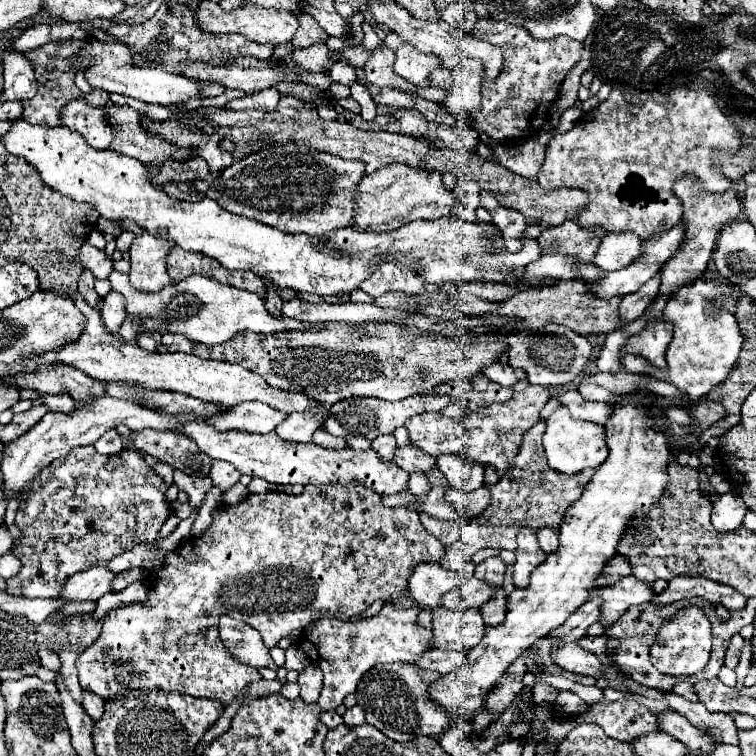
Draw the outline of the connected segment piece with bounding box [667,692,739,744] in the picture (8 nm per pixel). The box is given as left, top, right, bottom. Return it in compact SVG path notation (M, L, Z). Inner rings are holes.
M667 692L667 698L669 698L669 708L671 710L685 716L697 730L715 738L715 742L739 744L737 726L735 726L731 714L709 712L709 710L705 710L705 706L701 706L701 702L693 704L693 702L687 702L685 698L675 696L671 692Z

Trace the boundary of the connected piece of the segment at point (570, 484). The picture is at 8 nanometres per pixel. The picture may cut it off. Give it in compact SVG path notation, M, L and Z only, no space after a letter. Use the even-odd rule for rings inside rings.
M537 422L533 428L529 428L523 434L521 450L517 452L515 468L509 470L509 476L501 478L497 484L489 488L491 492L491 504L489 508L477 516L471 522L463 524L461 538L447 548L445 556L441 558L441 566L461 572L463 562L471 562L471 556L481 548L505 548L515 550L517 546L517 534L521 526L529 528L559 528L563 522L565 510L581 498L587 482L595 474L595 470L583 470L577 474L563 474L547 466L542 444L542 436L545 433L545 422Z

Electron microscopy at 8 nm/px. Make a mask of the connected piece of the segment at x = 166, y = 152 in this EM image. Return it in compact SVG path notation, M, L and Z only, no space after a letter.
M107 106L107 114L109 114L109 120L117 126L117 134L115 134L115 140L111 142L111 148L119 150L125 156L141 160L145 166L163 168L163 166L167 166L167 158L171 158L173 162L187 162L187 160L195 158L193 150L171 144L165 138L161 138L159 134L149 134L149 130L145 128L145 118L137 110L133 110L129 106L111 106L111 108Z

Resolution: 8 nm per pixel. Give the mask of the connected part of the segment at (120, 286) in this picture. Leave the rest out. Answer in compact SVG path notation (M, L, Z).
M113 270L109 274L109 282L115 292L125 296L127 314L141 316L143 330L157 332L157 334L179 332L185 338L189 338L193 342L207 344L207 346L223 344L229 338L233 338L233 334L243 332L243 330L267 334L267 332L285 332L285 330L303 330L303 332L305 330L321 330L325 326L321 322L301 322L301 320L287 318L287 316L277 318L267 312L265 300L259 294L221 284L209 276L189 276L157 294L137 292L129 284L127 274L117 272L117 270Z

